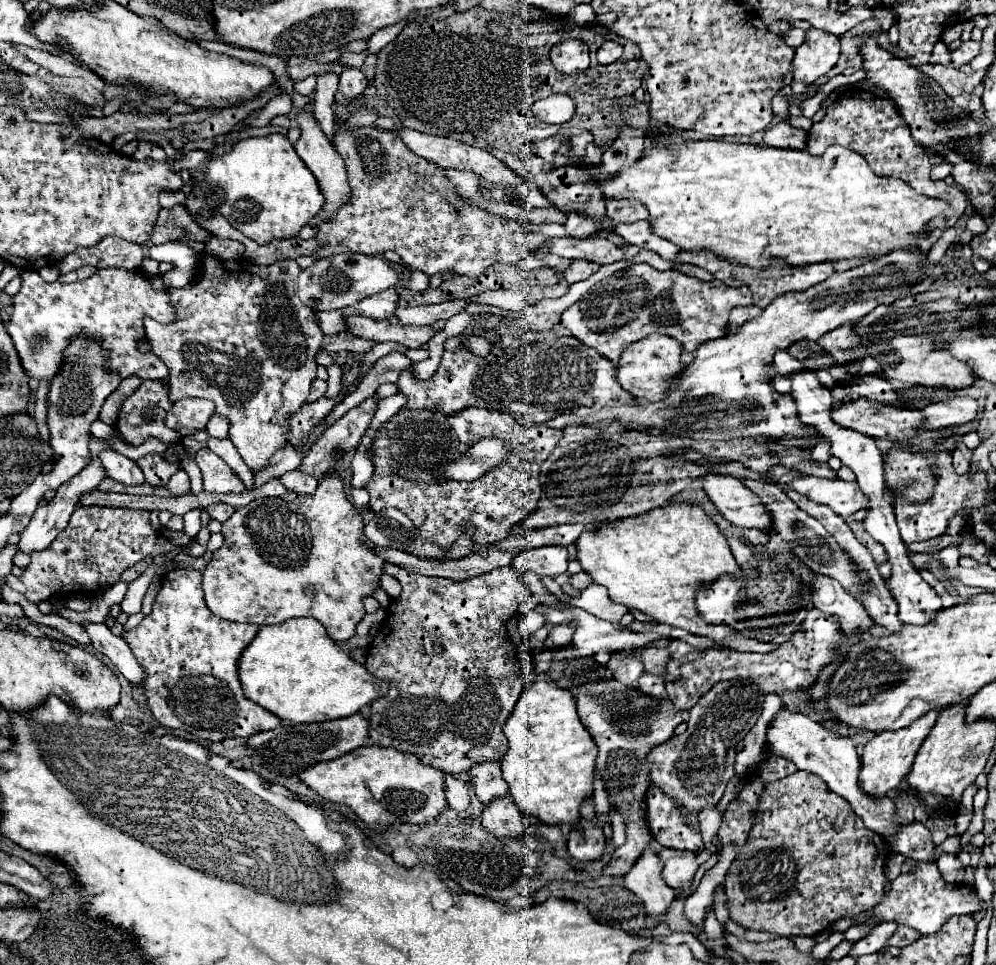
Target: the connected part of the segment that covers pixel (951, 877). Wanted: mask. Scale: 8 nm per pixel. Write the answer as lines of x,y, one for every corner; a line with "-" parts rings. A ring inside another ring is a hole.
942,853
940,859
936,861
936,865
947,883
958,883
960,881
958,877
964,877
964,867
962,867
960,859
952,853

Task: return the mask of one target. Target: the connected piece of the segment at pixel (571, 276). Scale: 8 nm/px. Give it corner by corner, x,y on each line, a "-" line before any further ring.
574,259
568,269
564,269
564,279
568,283
576,283
576,281
584,281
588,279
592,273
596,273
600,269
600,265
596,263
590,263
590,261
582,261
582,259

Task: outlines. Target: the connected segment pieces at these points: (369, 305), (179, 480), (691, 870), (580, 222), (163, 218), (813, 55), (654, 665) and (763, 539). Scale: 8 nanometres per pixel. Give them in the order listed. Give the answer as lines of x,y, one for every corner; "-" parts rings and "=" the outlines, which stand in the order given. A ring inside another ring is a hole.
390,287
386,291
380,291
378,295
370,295
370,299
362,299
362,305
356,309
356,313
376,321
388,319
390,315
394,315
396,301
398,301
398,295
394,287
=
178,469
170,479
168,483
164,485
164,489
168,489
172,495
180,497
180,495
188,495
190,493
190,479
188,479
188,473
184,469
=
662,847
658,851
658,857
664,863
664,869
662,869
664,881
672,889
688,889
696,869
710,857
710,853
708,851
692,853
692,851
678,851
678,849
=
568,213
568,219
564,223
564,229
566,229
566,235
568,237
590,237
594,235
600,227
596,223
590,223
586,217
580,217
576,213
=
176,205
172,209
160,209
158,221
154,225
154,231
150,233
150,241
154,245
176,241
180,237
188,237
194,241
206,241
212,237
206,229
202,229
186,211
184,205
=
818,29
806,31
806,39
796,49
796,57
792,61
794,81
802,81
808,85
814,83
836,65
838,55
840,43
836,35
=
648,649
644,653
644,671
652,675
664,675
664,665
670,659
668,649
=
744,529
744,541
750,543
750,545
766,547
770,539
772,539
770,533
764,533
764,531
758,531
758,529

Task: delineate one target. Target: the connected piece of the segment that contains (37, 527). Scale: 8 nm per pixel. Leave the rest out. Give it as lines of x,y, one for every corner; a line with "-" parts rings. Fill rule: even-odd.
90,437
90,453
92,453
90,465
88,465
86,469
82,469
78,475
74,475
74,479
70,479
68,483
64,483
62,487
58,487
58,489
56,489
56,497
54,497
52,501
48,501
48,505
36,509
36,513
32,515
28,527
20,533
20,541
18,541
18,545
16,545
18,551
22,551
22,553
32,553
32,551
42,551
42,549
50,547
50,543
56,539
56,535
68,525
70,515
72,515
72,509
74,509
74,505
78,503
80,495
86,493
86,491
92,491
92,489
98,487
98,483
102,481
104,469
102,469
102,463
100,463
100,459
98,459
98,453
100,453
102,449
106,449
106,447
108,447
106,441
96,439
96,437

